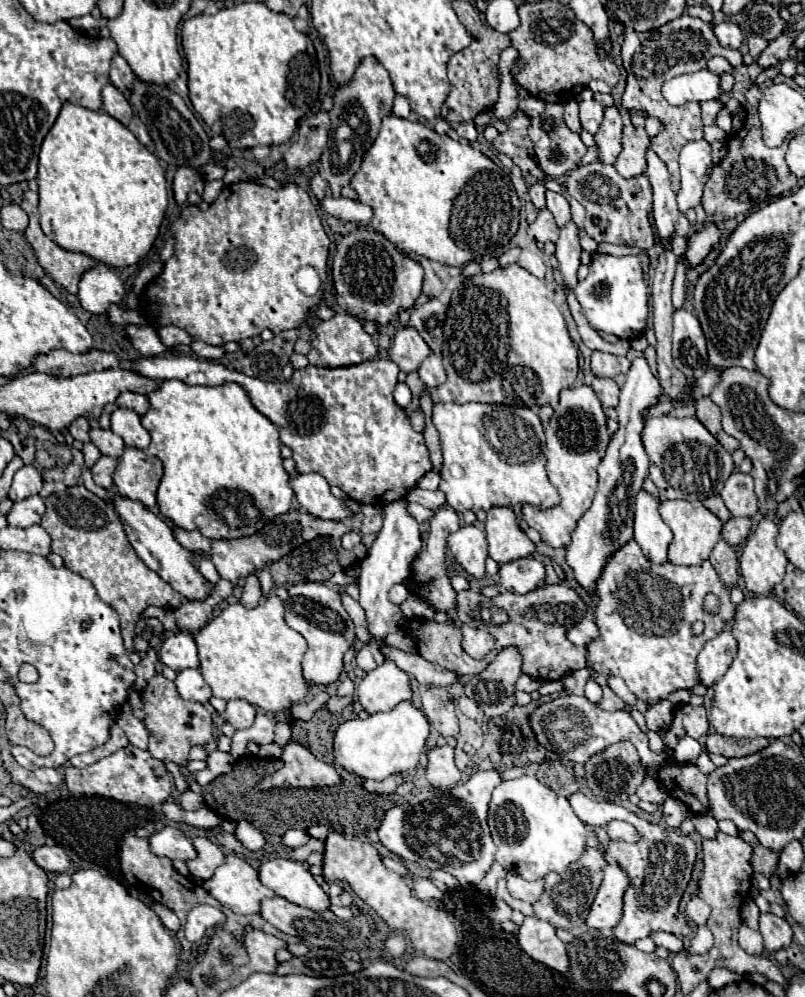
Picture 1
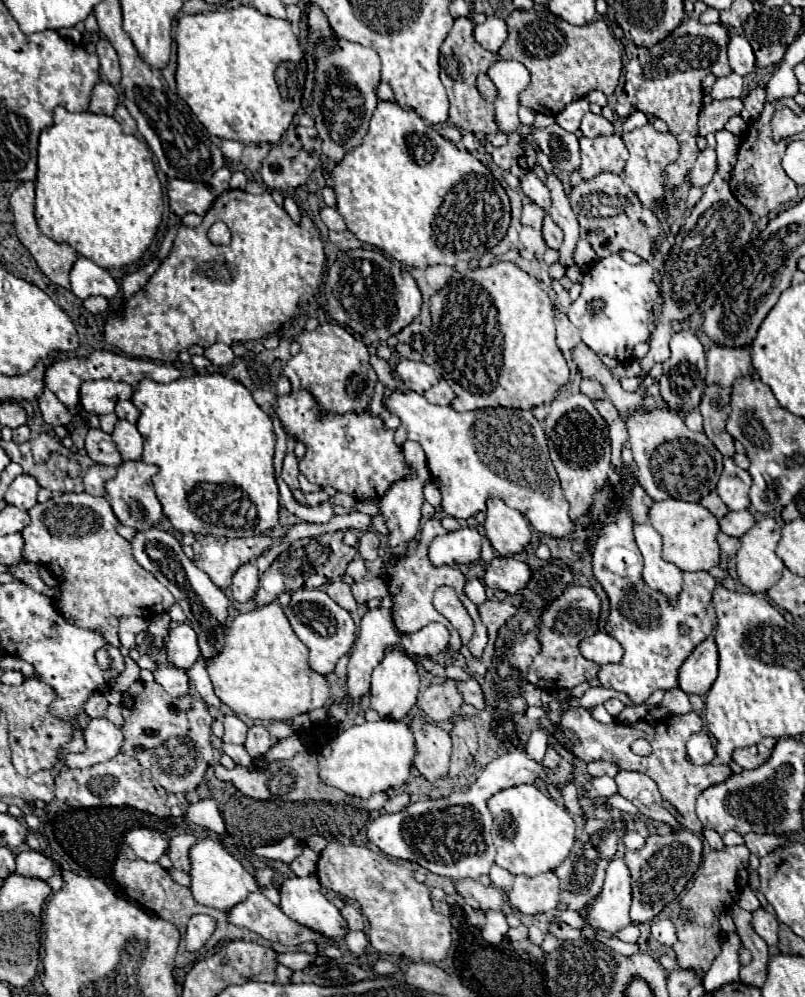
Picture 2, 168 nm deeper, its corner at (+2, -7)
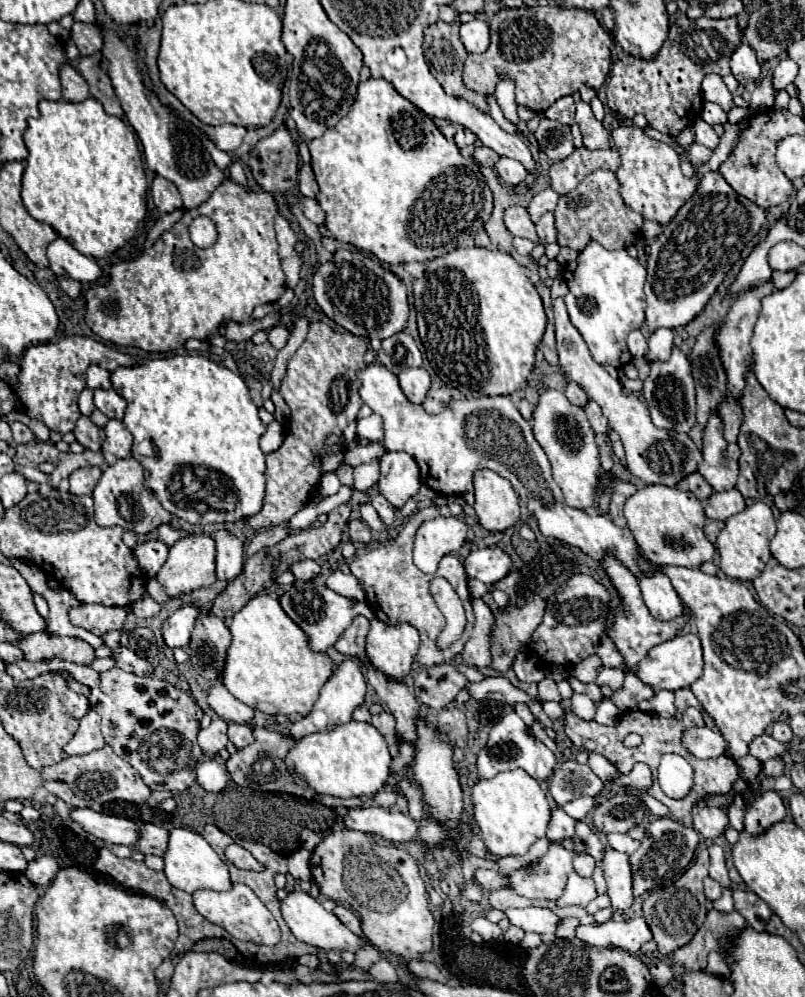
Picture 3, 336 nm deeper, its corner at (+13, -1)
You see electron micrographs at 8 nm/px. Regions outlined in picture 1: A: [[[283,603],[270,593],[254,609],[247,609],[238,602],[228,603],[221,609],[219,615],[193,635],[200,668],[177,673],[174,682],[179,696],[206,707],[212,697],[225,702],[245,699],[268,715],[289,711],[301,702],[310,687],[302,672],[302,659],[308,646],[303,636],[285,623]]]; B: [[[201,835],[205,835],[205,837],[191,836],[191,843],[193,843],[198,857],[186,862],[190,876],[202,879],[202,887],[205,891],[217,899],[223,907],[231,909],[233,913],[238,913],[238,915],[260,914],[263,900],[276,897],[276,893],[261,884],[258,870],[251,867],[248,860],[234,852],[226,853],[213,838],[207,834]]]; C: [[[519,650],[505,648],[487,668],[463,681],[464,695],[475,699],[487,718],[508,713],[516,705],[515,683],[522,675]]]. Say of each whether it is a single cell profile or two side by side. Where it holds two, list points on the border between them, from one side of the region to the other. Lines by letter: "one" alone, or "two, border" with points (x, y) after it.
A: two, border (200, 668), (200, 674), (208, 684), (212, 696)
B: two, border (227, 853), (224, 861), (214, 873), (202, 881)
C: one

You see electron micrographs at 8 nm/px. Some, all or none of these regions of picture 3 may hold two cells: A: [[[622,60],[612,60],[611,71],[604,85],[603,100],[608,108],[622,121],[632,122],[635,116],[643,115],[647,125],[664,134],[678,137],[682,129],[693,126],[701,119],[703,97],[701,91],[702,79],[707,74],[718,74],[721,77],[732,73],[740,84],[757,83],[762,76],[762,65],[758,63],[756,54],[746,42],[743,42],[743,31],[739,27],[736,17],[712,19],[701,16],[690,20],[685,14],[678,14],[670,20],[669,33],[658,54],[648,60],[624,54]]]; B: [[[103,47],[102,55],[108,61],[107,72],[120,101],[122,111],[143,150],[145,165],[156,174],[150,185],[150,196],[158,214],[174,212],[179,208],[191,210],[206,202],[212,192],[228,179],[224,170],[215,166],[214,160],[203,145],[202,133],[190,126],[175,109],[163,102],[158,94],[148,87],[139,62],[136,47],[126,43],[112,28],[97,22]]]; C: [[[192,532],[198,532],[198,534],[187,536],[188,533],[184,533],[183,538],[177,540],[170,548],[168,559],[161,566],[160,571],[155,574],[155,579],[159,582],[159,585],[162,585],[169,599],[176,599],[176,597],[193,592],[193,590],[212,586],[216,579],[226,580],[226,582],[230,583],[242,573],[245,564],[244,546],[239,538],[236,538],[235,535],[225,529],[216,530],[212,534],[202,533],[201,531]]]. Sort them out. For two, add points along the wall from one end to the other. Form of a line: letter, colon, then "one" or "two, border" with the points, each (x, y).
A: two, border (742, 42), (729, 55), (728, 65), (731, 72)
B: two, border (156, 175), (169, 179), (175, 185), (176, 190), (181, 195), (183, 207)
C: two, border (211, 534), (214, 539), (214, 568), (217, 578)

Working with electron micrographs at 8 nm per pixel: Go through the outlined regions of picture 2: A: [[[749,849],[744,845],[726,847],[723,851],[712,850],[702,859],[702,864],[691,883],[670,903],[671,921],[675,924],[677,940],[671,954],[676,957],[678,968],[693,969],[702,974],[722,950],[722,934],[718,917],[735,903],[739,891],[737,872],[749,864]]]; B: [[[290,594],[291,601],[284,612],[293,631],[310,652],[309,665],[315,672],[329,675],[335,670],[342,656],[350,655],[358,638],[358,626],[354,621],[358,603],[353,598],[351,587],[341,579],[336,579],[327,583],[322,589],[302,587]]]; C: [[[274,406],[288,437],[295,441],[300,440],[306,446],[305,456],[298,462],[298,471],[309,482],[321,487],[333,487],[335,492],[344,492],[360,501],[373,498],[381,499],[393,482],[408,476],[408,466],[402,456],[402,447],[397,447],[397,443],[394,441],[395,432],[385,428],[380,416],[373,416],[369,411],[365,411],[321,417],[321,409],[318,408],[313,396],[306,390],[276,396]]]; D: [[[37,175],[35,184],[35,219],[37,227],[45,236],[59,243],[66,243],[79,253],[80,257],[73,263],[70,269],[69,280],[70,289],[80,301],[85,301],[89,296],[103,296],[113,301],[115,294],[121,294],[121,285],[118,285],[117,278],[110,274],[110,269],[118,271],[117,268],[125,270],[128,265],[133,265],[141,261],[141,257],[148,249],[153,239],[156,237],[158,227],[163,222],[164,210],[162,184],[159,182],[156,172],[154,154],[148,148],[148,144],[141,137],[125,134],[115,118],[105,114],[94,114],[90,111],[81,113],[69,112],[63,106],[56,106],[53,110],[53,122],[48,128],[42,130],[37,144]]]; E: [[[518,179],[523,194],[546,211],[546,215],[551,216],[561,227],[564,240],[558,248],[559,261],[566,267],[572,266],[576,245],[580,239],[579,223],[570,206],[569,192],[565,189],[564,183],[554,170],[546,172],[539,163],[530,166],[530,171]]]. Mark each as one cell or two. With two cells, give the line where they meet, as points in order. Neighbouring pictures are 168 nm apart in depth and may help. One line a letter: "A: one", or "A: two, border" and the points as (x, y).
A: one
B: two, border (323, 588), (334, 601), (353, 615)
C: one
D: two, border (80, 256), (88, 257), (108, 271)
E: two, border (530, 170), (550, 193), (550, 204), (547, 211)

